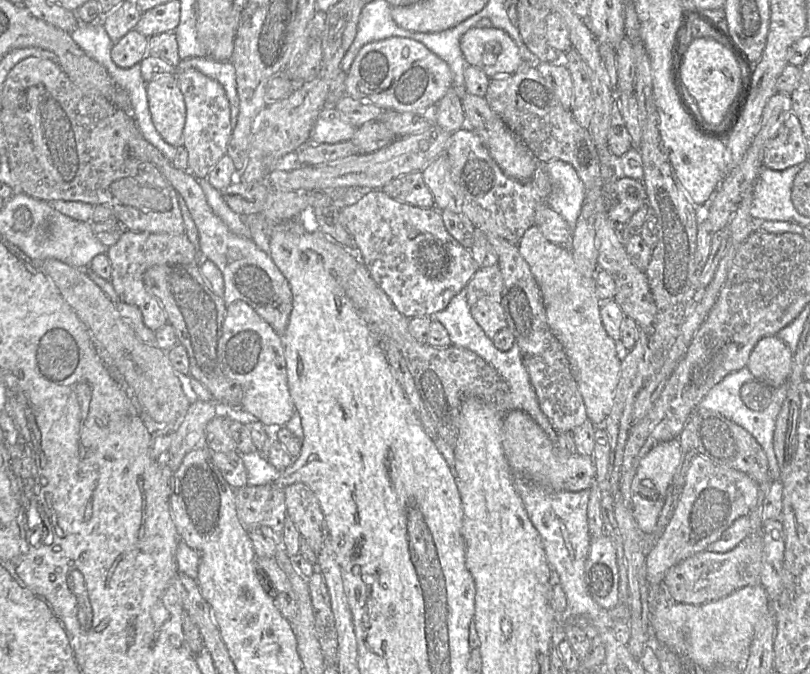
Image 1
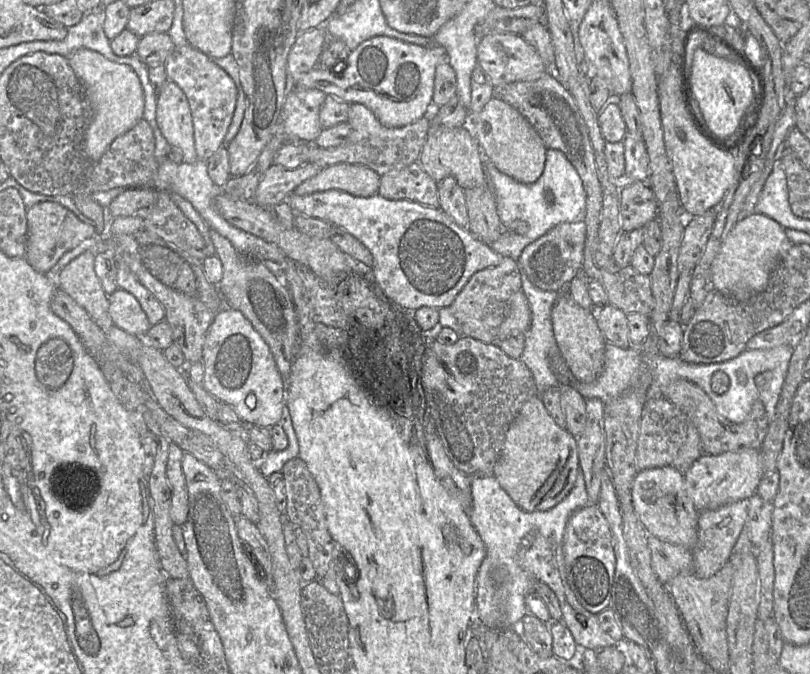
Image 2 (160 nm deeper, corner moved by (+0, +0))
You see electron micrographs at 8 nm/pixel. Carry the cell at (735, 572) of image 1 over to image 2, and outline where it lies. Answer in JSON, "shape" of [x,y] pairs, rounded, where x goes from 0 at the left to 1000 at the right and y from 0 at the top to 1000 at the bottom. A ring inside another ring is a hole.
{"shape":[[[799,795],[804,840],[819,866],[840,850],[856,850],[854,815],[830,807],[809,795]]]}

